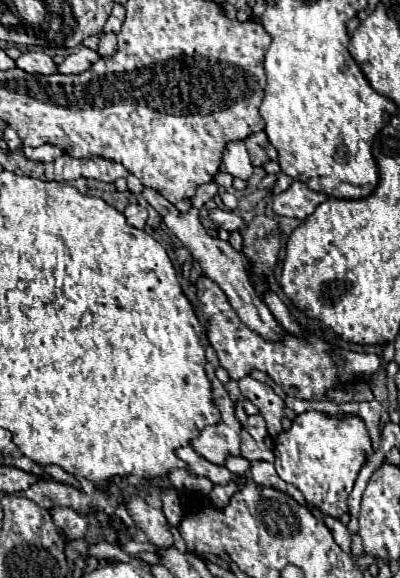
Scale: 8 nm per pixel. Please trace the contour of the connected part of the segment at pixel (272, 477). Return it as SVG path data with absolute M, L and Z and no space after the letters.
M252 462L252 468L244 474L242 480L246 480L246 478L254 480L254 482L260 484L260 486L272 486L272 488L276 488L276 490L282 490L282 492L286 492L288 496L292 496L296 502L300 502L300 504L304 504L304 506L310 506L310 504L304 500L304 496L300 494L300 490L298 490L296 486L286 484L286 482L276 474L274 464L270 464L270 462Z

